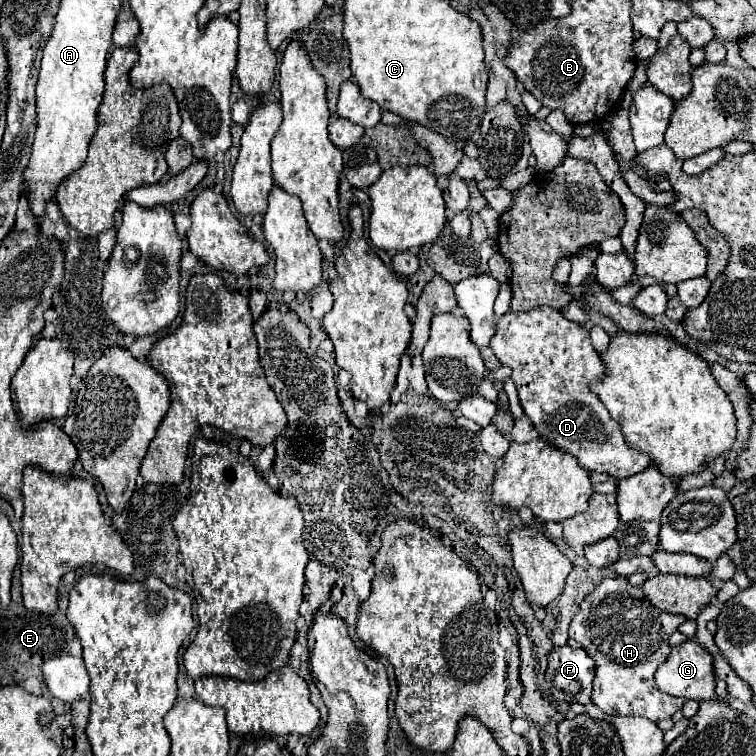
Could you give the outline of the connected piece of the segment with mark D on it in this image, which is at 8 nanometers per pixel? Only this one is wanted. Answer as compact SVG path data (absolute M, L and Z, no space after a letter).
M553 307L507 311L497 317L497 331L489 345L501 365L513 369L511 379L517 385L523 413L551 447L577 457L585 471L605 471L615 479L629 477L651 465L649 455L625 445L619 425L591 391L593 381L607 377L607 367L593 349L589 331L579 323L569 321Z

